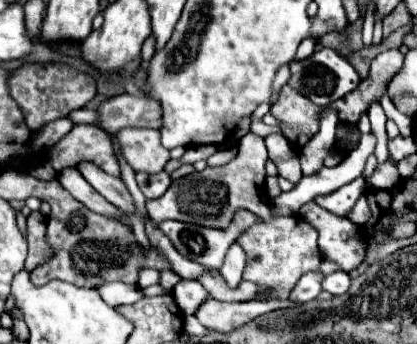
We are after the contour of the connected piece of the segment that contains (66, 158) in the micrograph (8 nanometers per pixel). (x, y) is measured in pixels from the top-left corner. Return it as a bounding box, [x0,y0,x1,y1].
[46,125,121,177]

